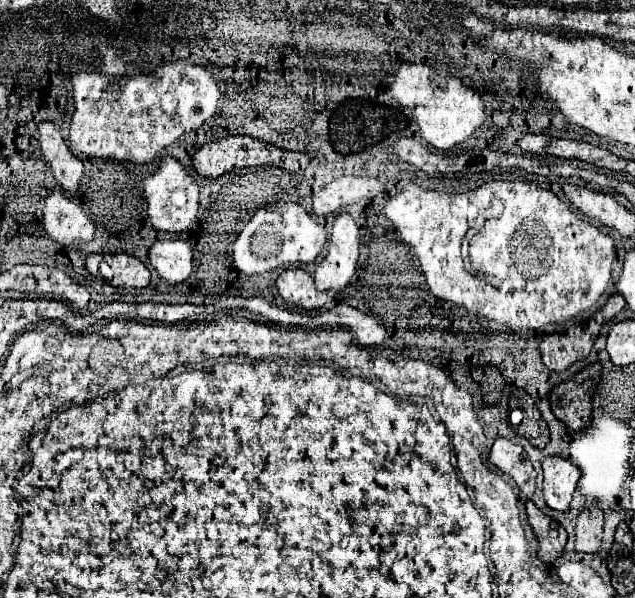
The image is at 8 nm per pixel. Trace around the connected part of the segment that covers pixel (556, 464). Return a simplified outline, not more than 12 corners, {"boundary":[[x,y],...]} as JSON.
{"boundary":[[546,457],[544,501],[568,511],[580,469]]}

